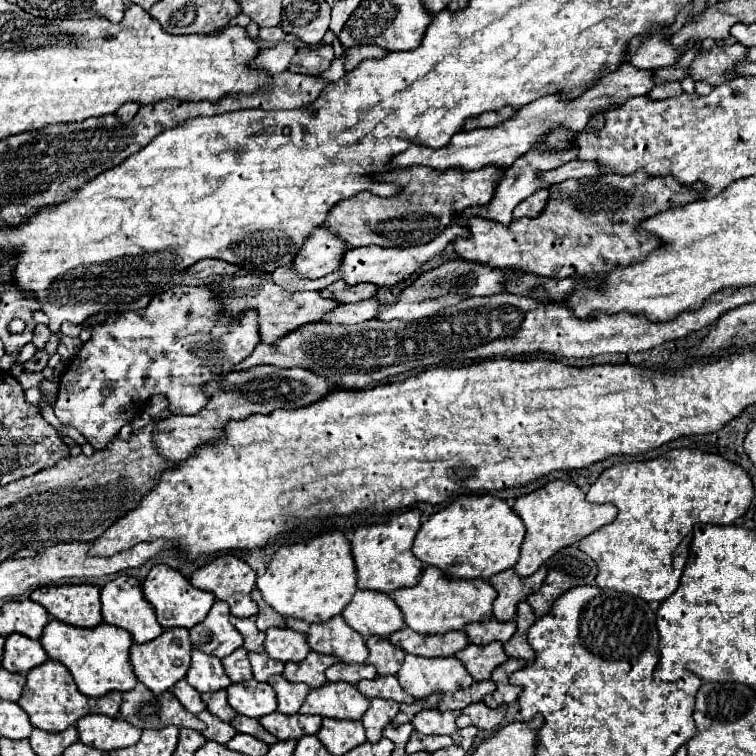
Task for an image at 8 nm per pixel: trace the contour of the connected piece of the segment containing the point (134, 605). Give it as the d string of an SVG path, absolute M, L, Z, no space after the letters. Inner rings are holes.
M122 574L116 580L108 582L100 590L100 600L102 600L102 618L104 618L104 622L128 630L132 634L134 642L144 644L144 642L150 642L150 640L154 640L154 638L158 638L162 634L162 626L156 620L154 608L144 600L144 592L140 588L140 580Z

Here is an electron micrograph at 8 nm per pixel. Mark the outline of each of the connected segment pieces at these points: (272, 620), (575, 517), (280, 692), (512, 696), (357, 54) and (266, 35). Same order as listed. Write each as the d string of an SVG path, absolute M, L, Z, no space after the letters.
M258 588L252 590L252 600L260 606L260 612L258 612L258 620L256 620L256 626L258 630L268 630L270 626L286 626L284 622L284 616L280 616L276 610L272 610L264 600L262 600L262 594Z
M552 480L544 488L520 496L512 510L522 518L526 526L526 538L522 542L520 558L514 566L518 576L534 574L560 548L580 542L584 536L610 524L618 514L614 504L592 504L576 484L564 480Z
M270 676L268 684L274 688L276 698L278 698L278 712L282 714L296 714L304 702L304 698L308 696L308 692L312 690L306 684L294 684L288 682L284 676Z
M500 684L496 688L494 694L488 694L484 696L484 704L490 706L490 708L496 708L496 706L502 706L502 704L510 704L518 698L518 694L522 692L520 686L512 686L512 684Z
M358 46L358 48L350 48L346 50L346 60L344 60L344 70L352 72L362 60L366 58L384 58L388 54L388 50L382 50L378 46Z
M276 26L276 28L260 28L258 34L260 34L260 40L266 40L266 42L280 42L280 40L286 38L286 34L282 32L280 26Z

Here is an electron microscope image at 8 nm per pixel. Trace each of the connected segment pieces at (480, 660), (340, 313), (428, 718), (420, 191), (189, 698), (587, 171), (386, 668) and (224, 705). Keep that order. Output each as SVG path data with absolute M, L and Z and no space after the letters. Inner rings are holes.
M492 642L484 646L468 644L464 650L456 652L454 656L466 666L466 670L474 680L490 680L490 672L508 660L500 642Z
M376 298L356 302L356 304L340 304L340 308L334 308L332 312L326 314L324 322L330 322L330 324L360 324L360 322L376 318L378 308L380 308L380 300L376 300Z
M420 710L412 718L412 726L420 734L454 734L458 712L440 712L440 710Z
M414 166L412 170L410 168L390 170L384 176L384 180L402 184L404 186L402 194L396 194L390 198L380 198L372 192L360 192L358 196L344 200L336 208L332 208L332 212L328 214L328 220L326 220L326 228L340 232L344 242L354 248L368 246L368 244L378 244L378 246L388 246L388 248L390 246L406 248L406 246L416 246L416 244L428 244L428 240L432 240L432 236L438 236L456 218L456 214L462 214L464 208L482 206L492 200L494 190L496 190L496 168L500 168L500 166L486 166L480 170L468 170L468 172L464 172L462 168L432 170L428 166Z
M180 680L180 682L174 686L172 692L176 694L176 698L180 700L180 704L182 704L188 712L192 712L192 714L200 714L202 710L206 710L206 704L202 702L200 692L198 692L196 688L192 688L186 680Z
M572 160L556 170L544 172L542 180L548 184L556 184L556 182L564 182L568 178L586 178L586 176L596 176L600 174L600 164L592 164L592 162L584 162L584 160Z
M380 636L368 638L366 646L370 650L366 664L374 664L380 676L390 676L390 674L398 672L398 668L404 662L404 656L406 656L404 650L390 644L388 638L380 638Z
M218 690L218 692L212 692L212 694L210 694L208 710L210 710L214 716L218 716L220 720L224 720L224 722L230 722L230 720L236 716L236 712L230 708L230 704L228 704L228 700L226 700L226 690Z

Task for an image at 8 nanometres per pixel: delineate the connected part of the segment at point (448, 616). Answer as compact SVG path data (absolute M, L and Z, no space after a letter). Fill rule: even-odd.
M428 566L422 580L412 588L392 592L394 602L400 606L406 626L420 634L444 634L450 630L464 630L470 622L484 622L492 618L492 602L498 592L488 580L460 580L444 576L438 568Z

